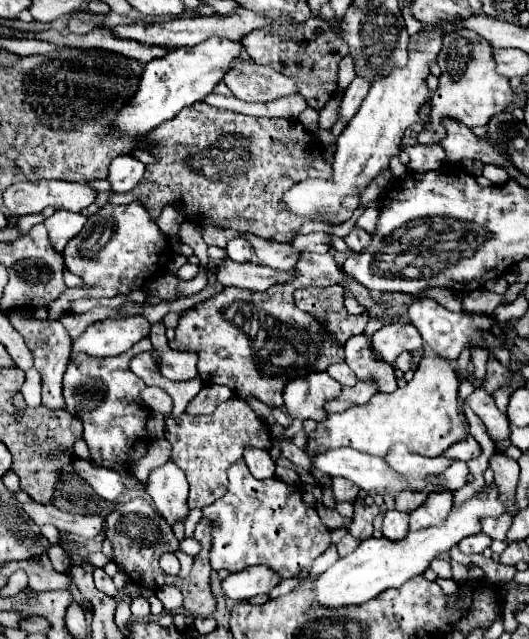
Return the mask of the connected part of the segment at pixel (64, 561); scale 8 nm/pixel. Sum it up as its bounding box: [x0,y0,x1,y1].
[48,544,70,572]

